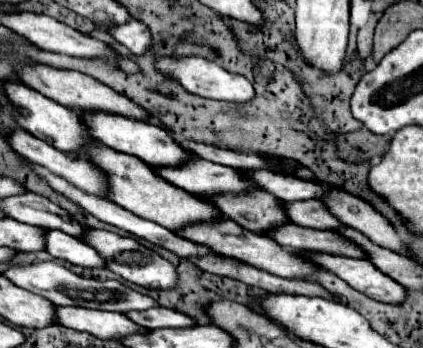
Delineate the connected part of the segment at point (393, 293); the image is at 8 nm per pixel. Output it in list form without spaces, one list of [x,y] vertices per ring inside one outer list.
[[[299,253],[303,259],[309,259],[313,265],[335,273],[343,281],[347,281],[353,289],[381,301],[381,303],[399,303],[405,299],[405,289],[391,277],[383,275],[373,263],[367,259],[351,259],[329,253]]]

